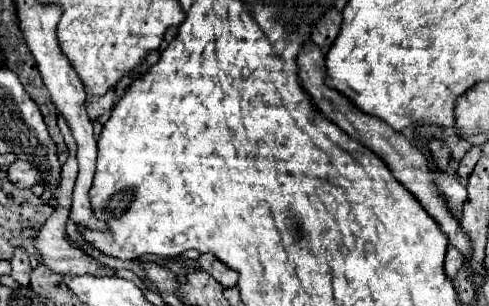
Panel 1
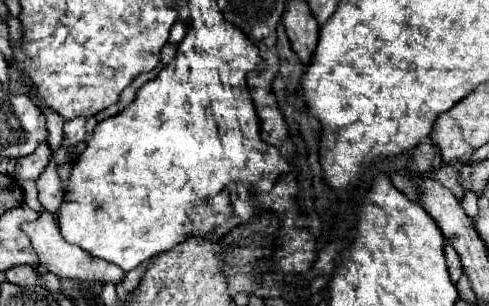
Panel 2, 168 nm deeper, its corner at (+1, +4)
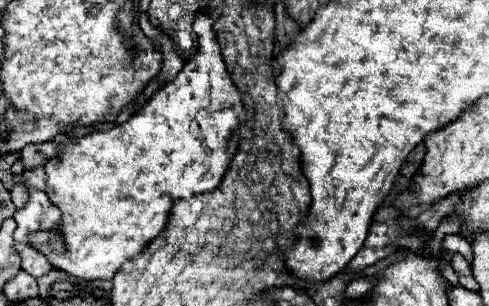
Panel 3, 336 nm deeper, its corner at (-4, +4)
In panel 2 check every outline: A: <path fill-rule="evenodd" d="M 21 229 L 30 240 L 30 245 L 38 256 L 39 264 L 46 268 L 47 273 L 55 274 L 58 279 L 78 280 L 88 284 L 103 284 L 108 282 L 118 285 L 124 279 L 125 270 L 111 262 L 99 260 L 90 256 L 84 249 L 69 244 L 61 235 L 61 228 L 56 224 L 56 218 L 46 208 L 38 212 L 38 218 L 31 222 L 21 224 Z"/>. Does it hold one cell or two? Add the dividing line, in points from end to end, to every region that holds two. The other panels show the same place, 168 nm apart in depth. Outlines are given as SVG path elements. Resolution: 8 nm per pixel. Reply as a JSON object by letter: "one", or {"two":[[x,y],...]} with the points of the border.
{"A":"one"}

